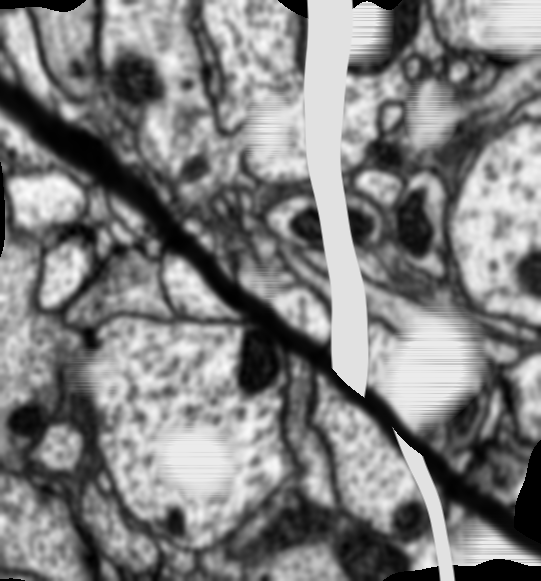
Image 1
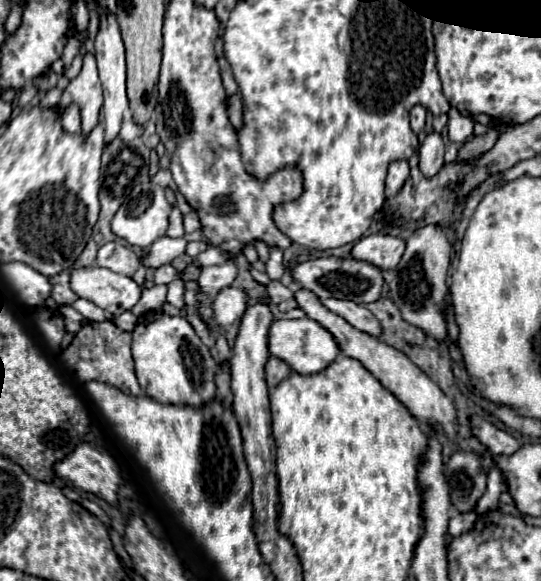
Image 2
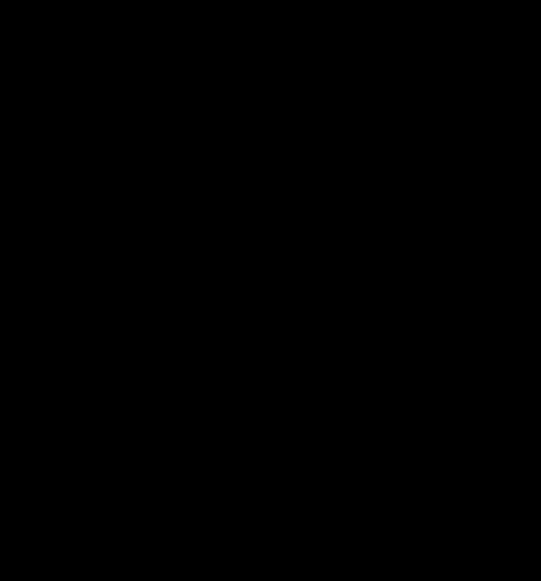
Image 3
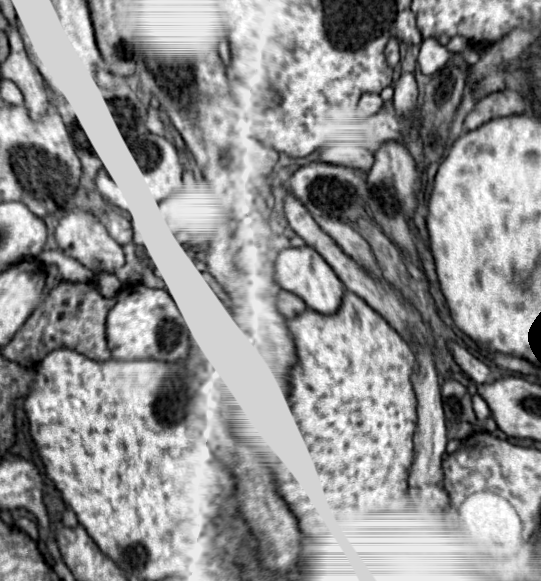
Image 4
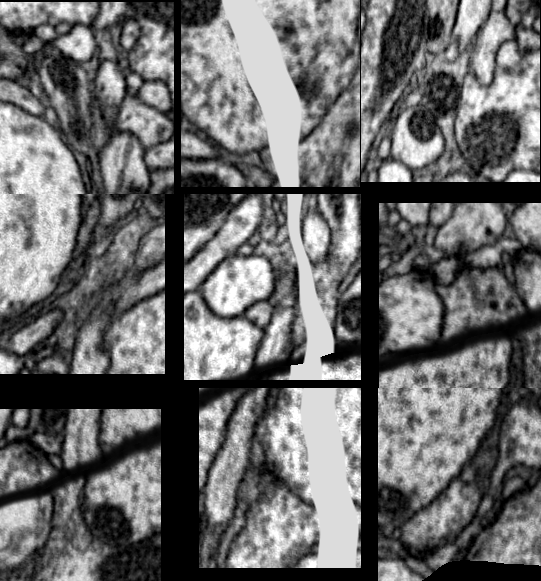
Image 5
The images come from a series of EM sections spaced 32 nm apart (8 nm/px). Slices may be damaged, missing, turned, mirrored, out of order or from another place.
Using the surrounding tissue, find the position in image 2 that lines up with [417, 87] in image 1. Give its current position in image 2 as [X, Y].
[420, 141]

